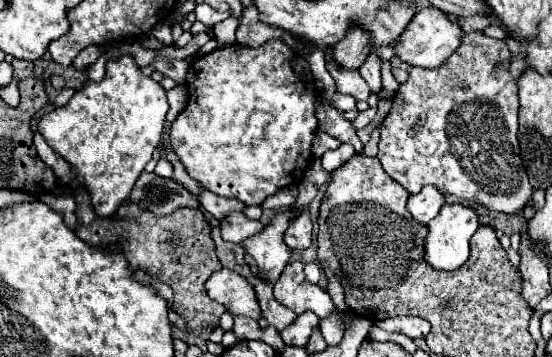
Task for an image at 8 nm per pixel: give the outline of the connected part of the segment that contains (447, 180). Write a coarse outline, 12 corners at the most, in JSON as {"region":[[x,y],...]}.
{"region":[[465,33],[411,67],[379,161],[409,193],[517,213],[517,83]]}

